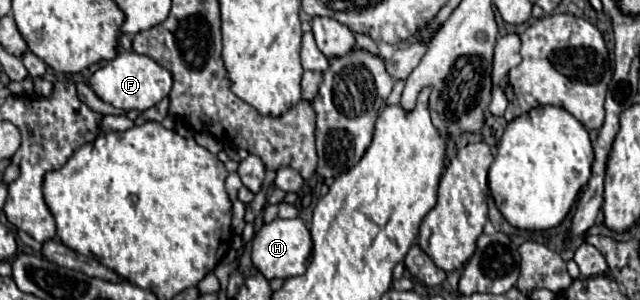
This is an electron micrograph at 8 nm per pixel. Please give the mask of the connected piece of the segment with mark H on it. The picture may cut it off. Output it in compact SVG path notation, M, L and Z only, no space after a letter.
M274 219L272 223L262 225L262 229L254 235L252 241L252 263L266 279L286 279L294 275L302 275L306 271L306 263L312 255L312 239L310 231L302 223L302 219Z

